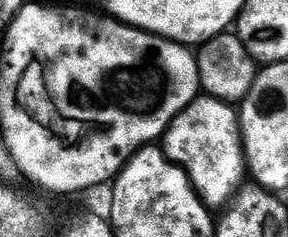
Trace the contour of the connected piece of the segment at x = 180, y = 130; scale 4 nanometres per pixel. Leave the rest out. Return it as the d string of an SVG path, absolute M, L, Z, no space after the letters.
M211 98L193 100L189 108L176 115L172 127L163 137L162 151L173 164L184 169L188 180L209 209L217 210L224 203L227 205L245 183L244 142L240 135L238 112L231 103Z

